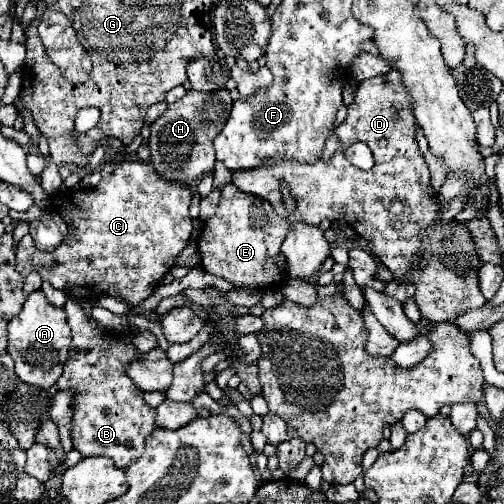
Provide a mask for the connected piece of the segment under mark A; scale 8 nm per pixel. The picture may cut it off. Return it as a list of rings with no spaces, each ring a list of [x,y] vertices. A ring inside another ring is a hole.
[[[42,290],[32,292],[24,302],[22,312],[8,324],[8,338],[8,354],[12,356],[16,374],[22,382],[38,388],[50,388],[52,384],[56,384],[56,380],[62,376],[62,366],[68,358],[72,340],[64,308],[52,306]]]

